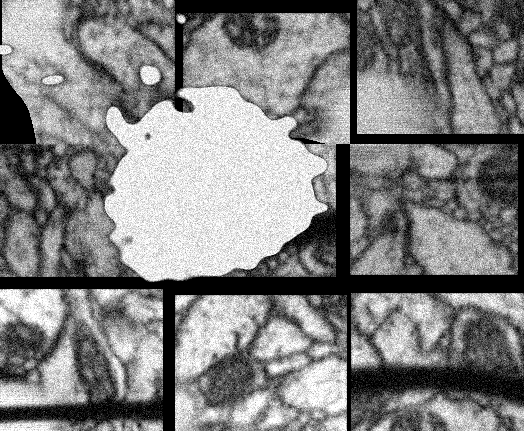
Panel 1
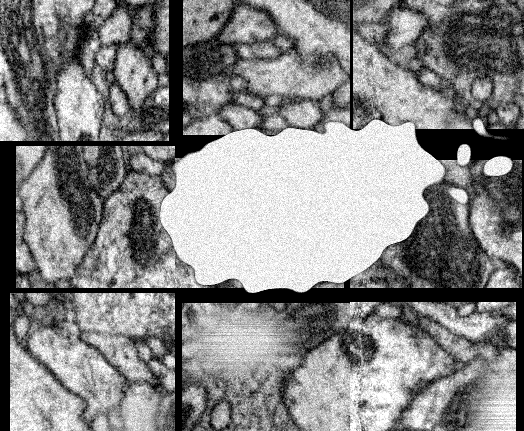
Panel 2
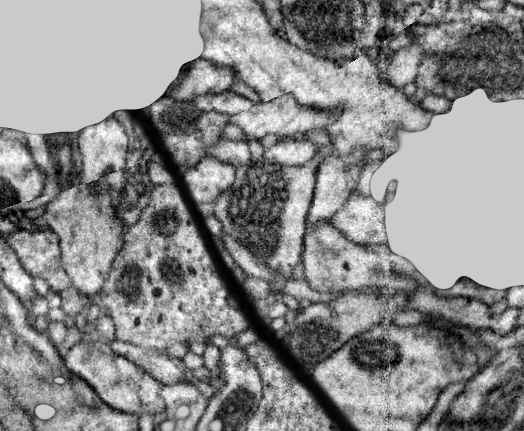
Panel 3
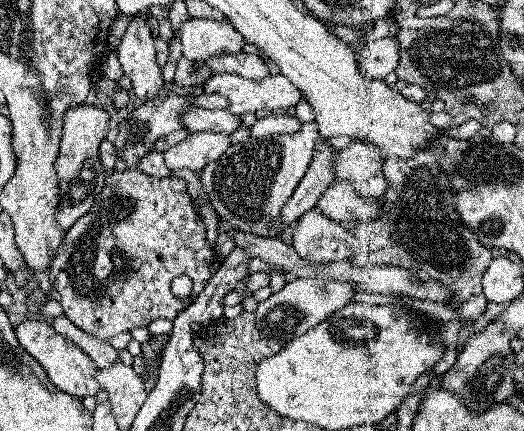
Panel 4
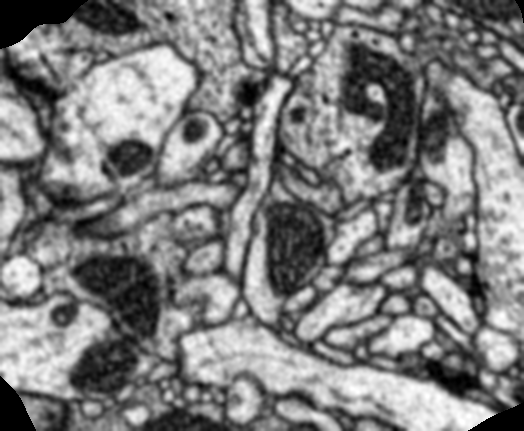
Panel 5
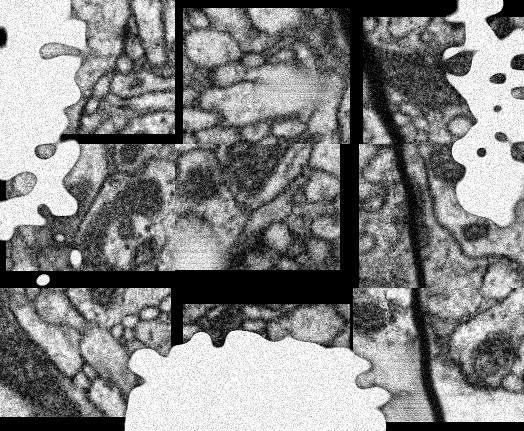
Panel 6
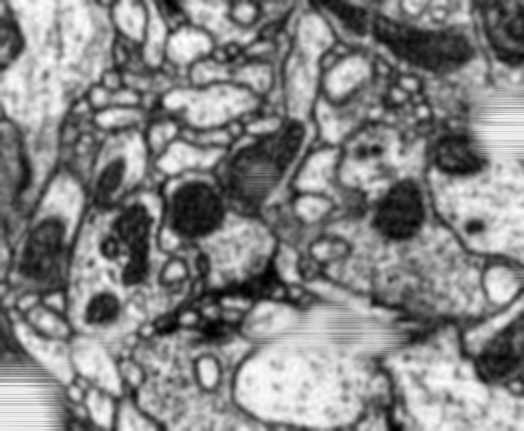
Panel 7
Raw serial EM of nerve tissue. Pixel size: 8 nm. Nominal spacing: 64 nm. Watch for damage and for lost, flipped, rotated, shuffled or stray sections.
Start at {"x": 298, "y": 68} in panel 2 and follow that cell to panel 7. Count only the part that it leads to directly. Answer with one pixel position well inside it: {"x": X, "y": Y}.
{"x": 212, "y": 106}

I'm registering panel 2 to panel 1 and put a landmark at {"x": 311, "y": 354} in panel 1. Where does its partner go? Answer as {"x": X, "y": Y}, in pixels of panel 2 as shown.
{"x": 290, "y": 39}

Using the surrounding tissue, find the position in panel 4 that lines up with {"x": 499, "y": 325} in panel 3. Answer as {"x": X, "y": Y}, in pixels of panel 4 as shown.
{"x": 477, "y": 312}

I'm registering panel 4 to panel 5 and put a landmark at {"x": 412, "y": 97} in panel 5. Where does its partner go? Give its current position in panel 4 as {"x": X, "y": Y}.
{"x": 73, "y": 245}

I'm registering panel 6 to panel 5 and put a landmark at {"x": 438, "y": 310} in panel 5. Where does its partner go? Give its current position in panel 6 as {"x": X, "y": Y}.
{"x": 170, "y": 35}

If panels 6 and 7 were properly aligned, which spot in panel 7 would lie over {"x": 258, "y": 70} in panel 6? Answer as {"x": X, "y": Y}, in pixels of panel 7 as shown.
{"x": 235, "y": 67}

